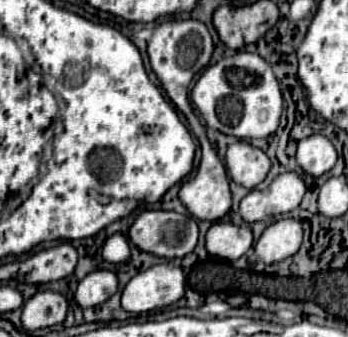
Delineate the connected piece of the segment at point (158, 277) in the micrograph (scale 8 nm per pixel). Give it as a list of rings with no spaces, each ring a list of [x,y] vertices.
[[[152,265],[134,275],[122,291],[122,307],[130,313],[146,313],[172,305],[184,295],[184,273],[172,265]]]

